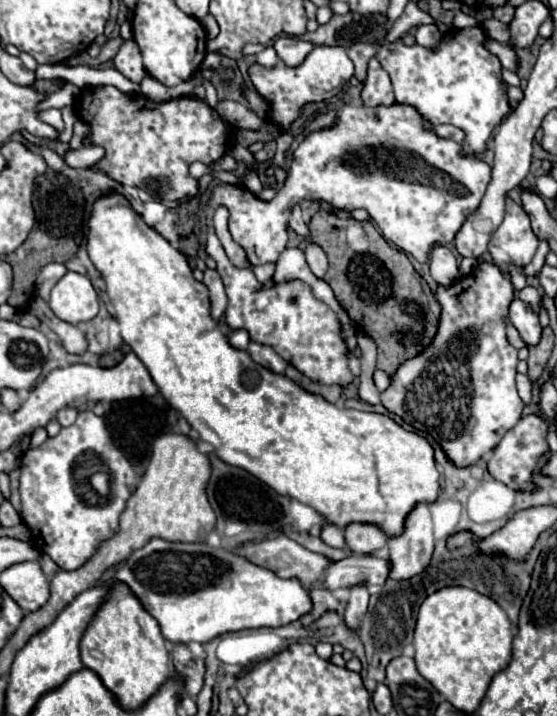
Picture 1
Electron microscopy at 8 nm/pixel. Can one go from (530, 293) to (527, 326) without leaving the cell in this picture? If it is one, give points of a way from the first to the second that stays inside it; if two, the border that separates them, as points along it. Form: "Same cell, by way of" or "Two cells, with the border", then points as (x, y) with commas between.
Two cells, with the border (515, 299), (521, 300), (534, 314), (539, 315)

